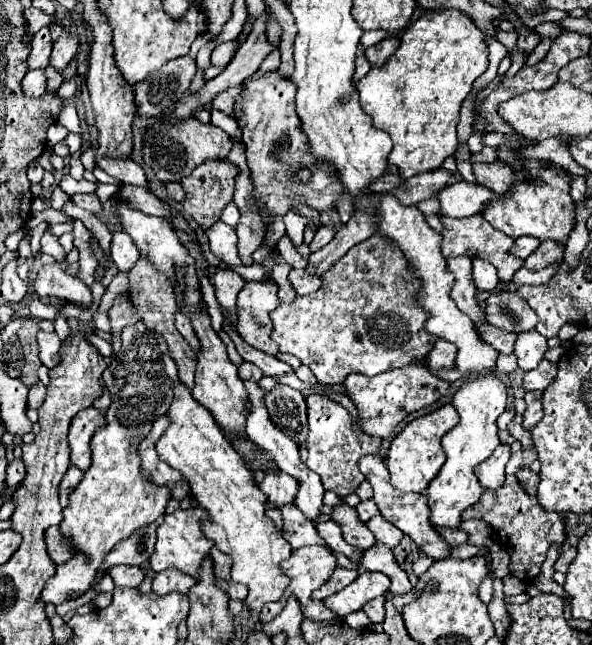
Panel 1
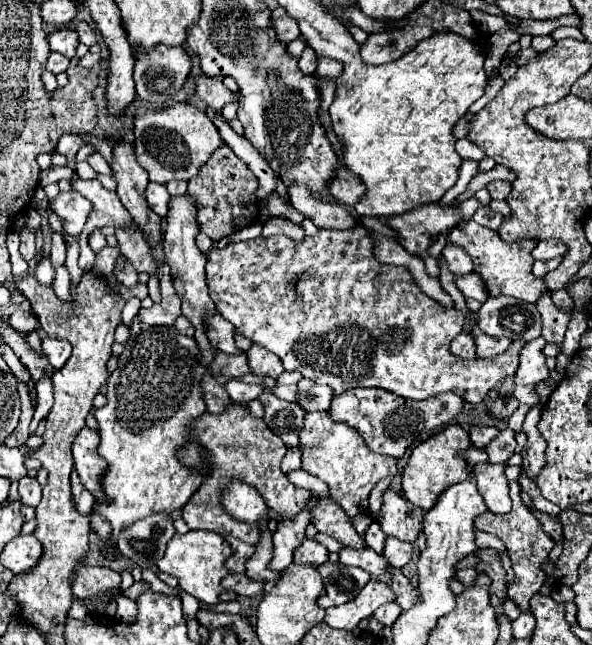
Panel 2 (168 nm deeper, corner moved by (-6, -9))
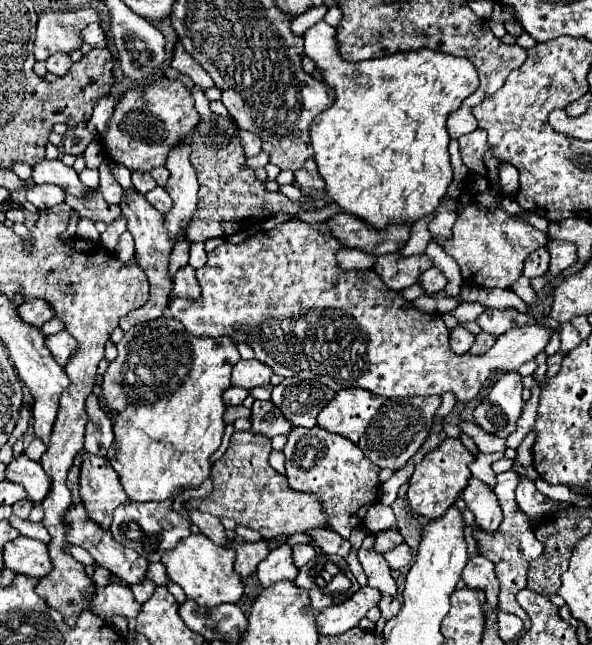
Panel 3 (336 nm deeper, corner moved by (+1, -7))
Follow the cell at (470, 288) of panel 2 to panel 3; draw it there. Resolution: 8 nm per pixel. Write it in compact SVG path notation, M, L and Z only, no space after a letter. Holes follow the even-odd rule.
M430 268L430 270L426 270L422 276L420 276L420 284L424 286L424 290L426 290L426 294L434 294L434 292L438 292L438 290L444 290L446 288L446 284L448 284L448 278L438 270L438 268Z

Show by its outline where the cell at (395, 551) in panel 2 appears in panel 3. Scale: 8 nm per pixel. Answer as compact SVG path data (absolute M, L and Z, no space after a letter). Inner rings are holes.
M402 542L400 546L388 550L388 552L384 554L384 558L386 558L386 562L388 562L388 566L390 566L392 570L398 570L398 568L406 566L406 564L412 560L412 548L410 548L406 542Z

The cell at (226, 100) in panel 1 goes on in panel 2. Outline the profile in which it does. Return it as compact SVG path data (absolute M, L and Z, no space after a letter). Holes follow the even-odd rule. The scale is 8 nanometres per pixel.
M201 74L195 78L195 86L197 86L197 96L203 98L207 102L207 106L211 106L215 110L221 110L227 102L237 100L237 96L225 88L221 78L211 78L211 76Z

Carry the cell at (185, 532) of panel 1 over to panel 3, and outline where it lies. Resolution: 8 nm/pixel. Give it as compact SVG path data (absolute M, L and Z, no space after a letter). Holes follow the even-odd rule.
M190 534L186 538L182 538L176 548L164 552L162 560L166 566L166 572L170 576L172 582L176 582L186 598L196 600L196 604L212 608L224 602L238 602L242 592L244 592L244 584L240 580L238 574L234 574L234 550L232 548L222 548L212 544L212 540L208 540L208 536L204 534Z

